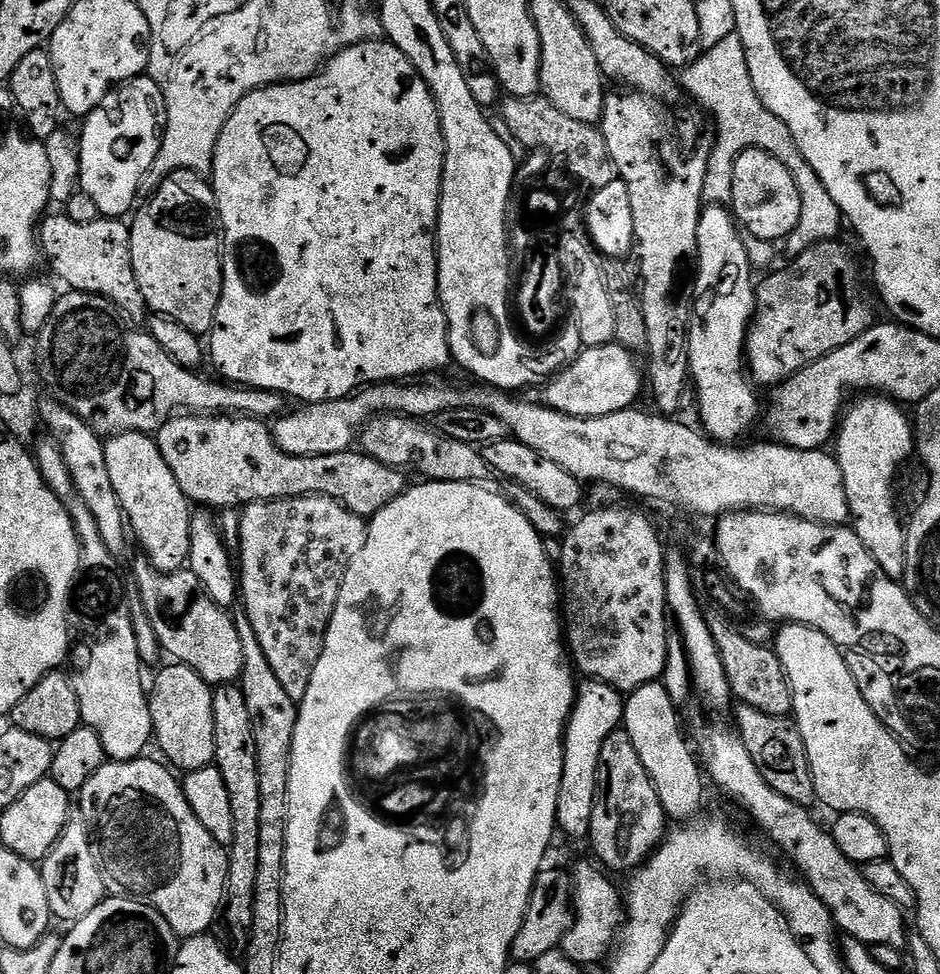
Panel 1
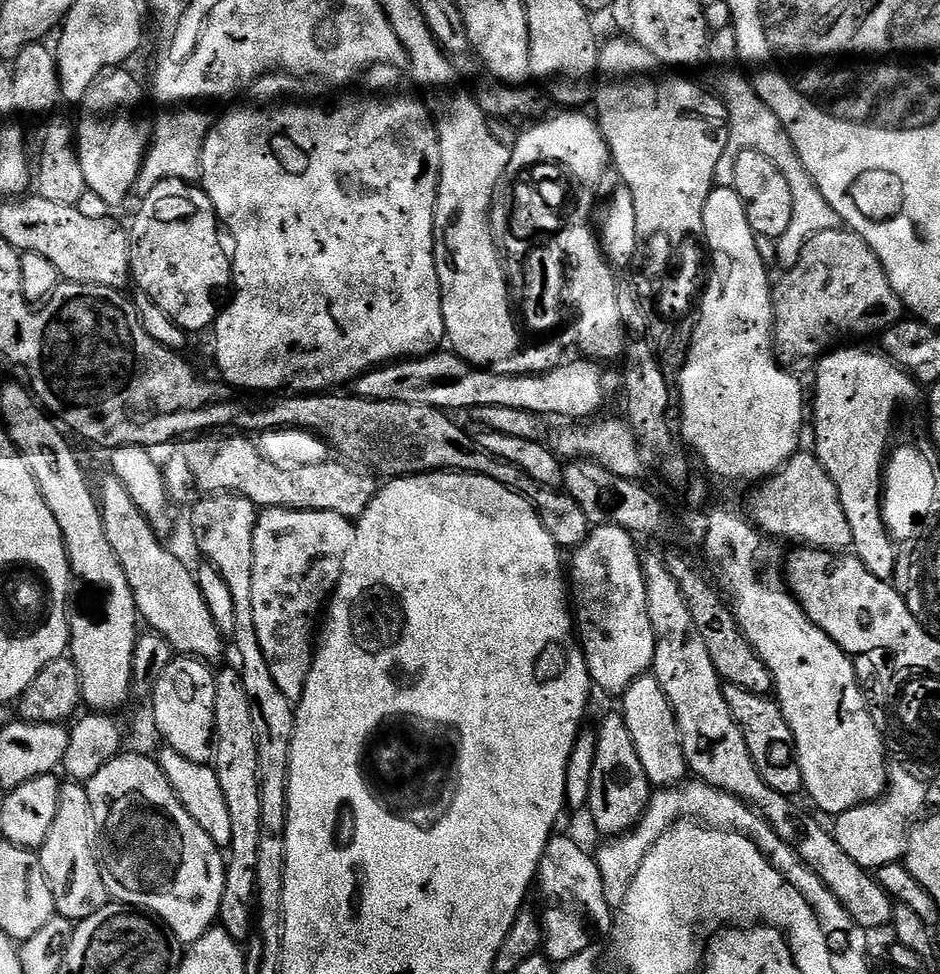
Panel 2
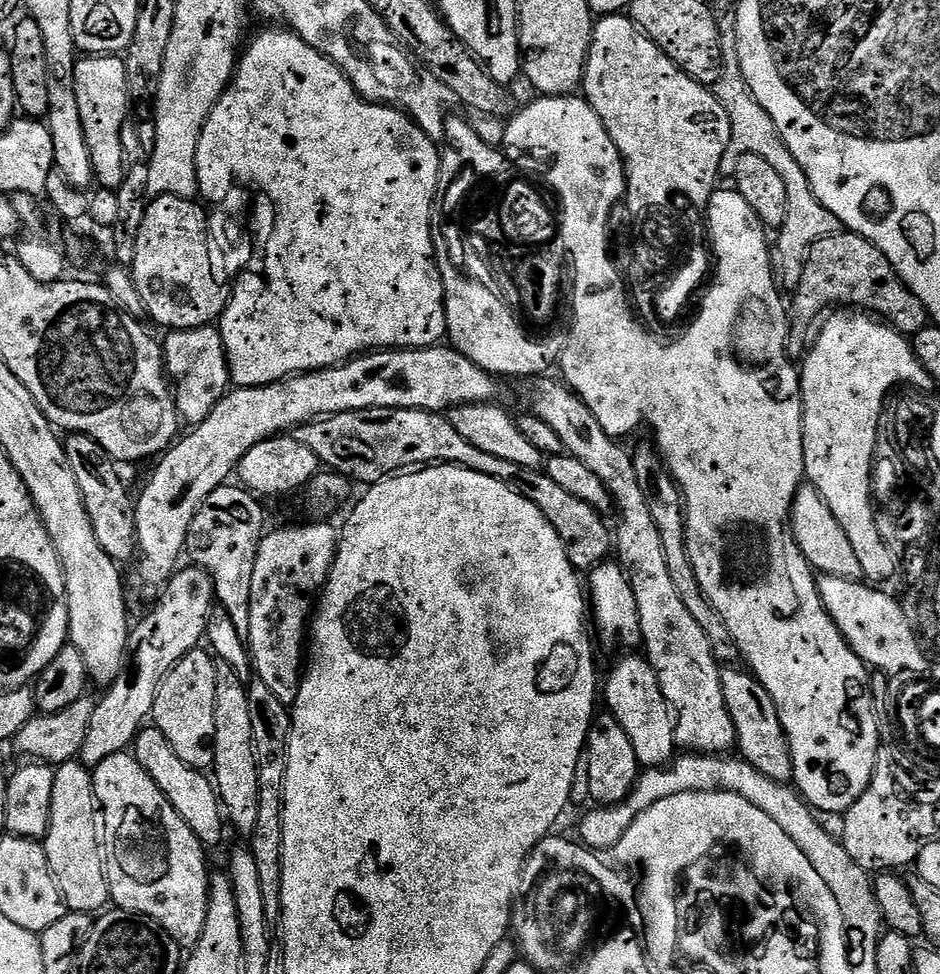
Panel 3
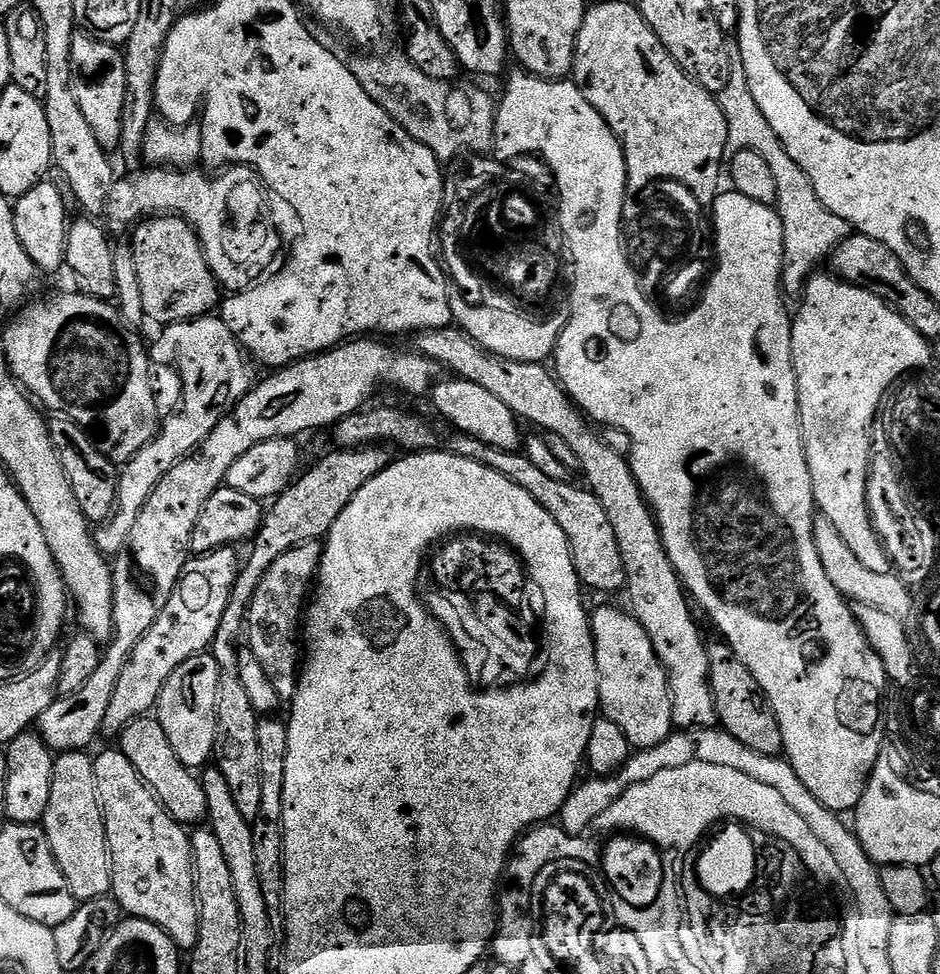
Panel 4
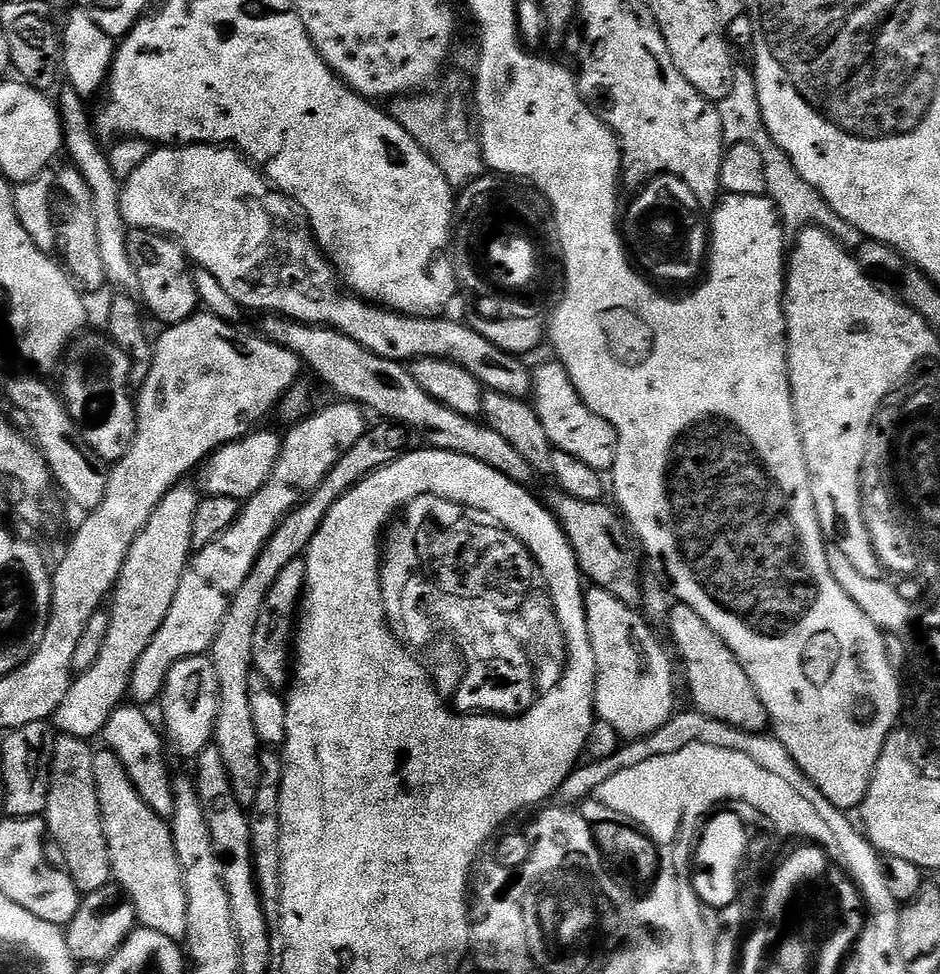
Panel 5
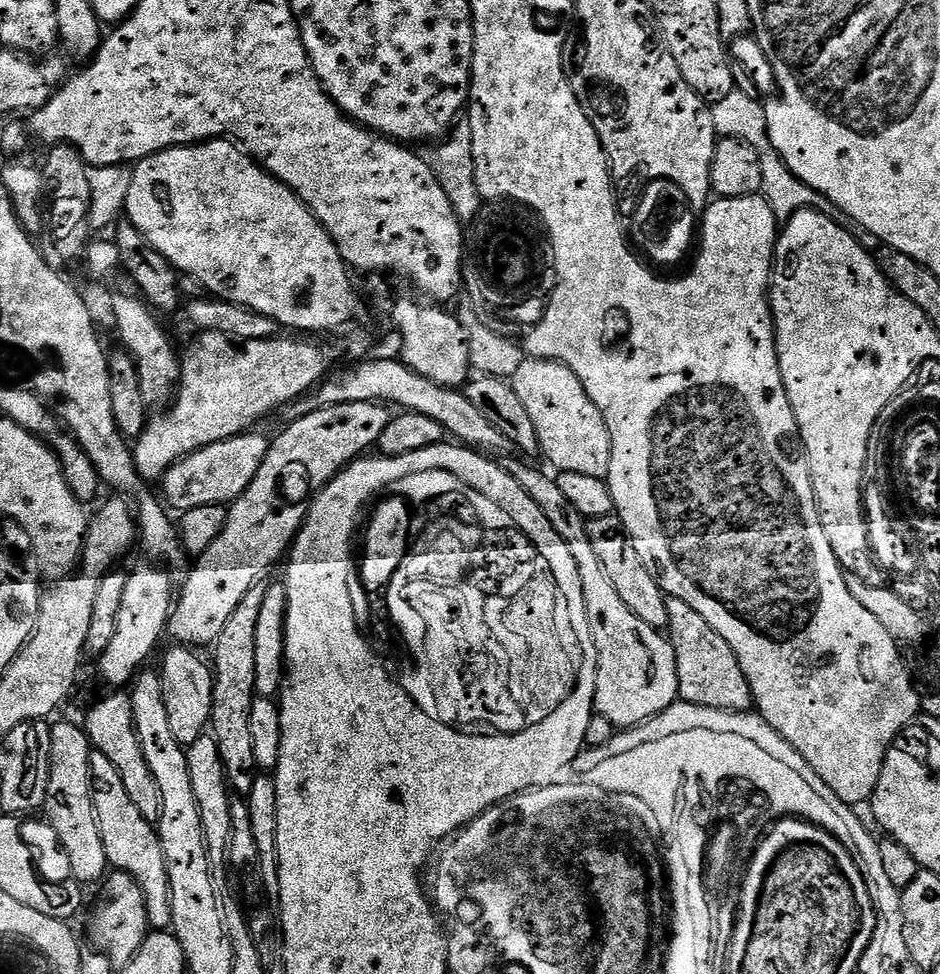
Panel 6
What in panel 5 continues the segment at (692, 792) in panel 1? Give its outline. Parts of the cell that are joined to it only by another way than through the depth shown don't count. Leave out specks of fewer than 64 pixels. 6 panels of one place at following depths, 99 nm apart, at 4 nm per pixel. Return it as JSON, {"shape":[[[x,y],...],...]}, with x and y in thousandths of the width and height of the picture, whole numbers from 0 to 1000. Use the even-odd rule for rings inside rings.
{"shape":[[[627,603],[621,610],[621,625],[634,681],[634,735],[649,741],[665,761],[683,760],[717,734],[716,675],[710,664],[702,662],[701,655],[688,641],[690,638],[677,624],[657,618],[653,610]]]}

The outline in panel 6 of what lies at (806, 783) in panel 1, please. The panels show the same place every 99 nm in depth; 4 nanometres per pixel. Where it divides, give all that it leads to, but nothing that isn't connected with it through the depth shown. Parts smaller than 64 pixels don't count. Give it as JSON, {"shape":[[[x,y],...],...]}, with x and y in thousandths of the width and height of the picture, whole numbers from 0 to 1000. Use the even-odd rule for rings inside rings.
{"shape":[[[711,612],[709,630],[709,656],[719,677],[722,718],[730,723],[769,731],[800,731],[802,720],[798,700],[781,667],[777,667],[777,659],[772,659],[772,655],[768,655],[768,651],[764,651],[764,647],[760,647],[760,643],[738,626],[738,622],[726,618],[726,614]]]}

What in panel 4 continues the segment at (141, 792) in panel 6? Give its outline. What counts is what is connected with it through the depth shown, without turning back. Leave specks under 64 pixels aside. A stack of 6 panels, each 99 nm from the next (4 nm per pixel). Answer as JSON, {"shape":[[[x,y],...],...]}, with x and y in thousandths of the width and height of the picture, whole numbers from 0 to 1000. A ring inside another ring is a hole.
{"shape":[[[161,734],[149,735],[134,745],[126,757],[126,770],[138,778],[138,786],[151,799],[151,803],[166,816],[170,826],[180,836],[197,848],[213,848],[221,841],[219,814],[214,805],[214,798],[205,790],[198,787],[185,774],[177,749]]]}

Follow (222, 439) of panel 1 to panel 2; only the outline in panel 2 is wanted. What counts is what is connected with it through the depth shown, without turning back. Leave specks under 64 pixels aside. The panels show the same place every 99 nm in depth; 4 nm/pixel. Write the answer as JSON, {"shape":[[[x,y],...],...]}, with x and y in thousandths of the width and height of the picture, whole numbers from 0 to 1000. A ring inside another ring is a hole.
{"shape":[[[251,446],[248,452],[240,453],[231,462],[230,469],[221,476],[221,482],[212,486],[211,501],[217,507],[261,509],[277,524],[282,522],[351,524],[378,536],[400,510],[402,504],[400,493],[399,488],[353,470],[338,478],[297,480],[279,470],[271,455],[263,447]]]}

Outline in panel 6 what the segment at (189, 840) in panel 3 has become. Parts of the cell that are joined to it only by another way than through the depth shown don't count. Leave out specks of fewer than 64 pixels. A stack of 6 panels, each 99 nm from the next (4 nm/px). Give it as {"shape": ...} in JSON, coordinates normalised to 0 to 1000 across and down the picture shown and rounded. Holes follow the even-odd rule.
{"shape":[[[99,771],[96,778],[98,792],[98,822],[104,840],[104,852],[109,856],[109,869],[113,869],[113,881],[120,892],[138,897],[147,906],[155,922],[157,948],[163,954],[179,955],[183,951],[183,927],[181,926],[181,901],[177,897],[177,881],[172,877],[170,855],[151,840],[147,828],[138,823],[121,782],[113,774]]]}

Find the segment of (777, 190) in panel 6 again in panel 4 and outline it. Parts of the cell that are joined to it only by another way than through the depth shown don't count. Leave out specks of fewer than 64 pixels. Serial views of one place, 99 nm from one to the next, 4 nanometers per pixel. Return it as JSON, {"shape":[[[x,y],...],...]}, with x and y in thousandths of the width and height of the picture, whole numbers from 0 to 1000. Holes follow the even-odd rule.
{"shape":[[[776,43],[772,47],[772,55],[777,55],[777,84],[772,84],[772,92],[764,97],[766,112],[772,121],[772,133],[774,134],[774,156],[788,156],[789,154],[802,154],[802,158],[809,159],[819,170],[823,178],[823,187],[828,190],[828,203],[824,213],[830,219],[830,226],[834,229],[834,278],[832,280],[832,299],[835,305],[854,305],[855,294],[861,283],[869,278],[868,270],[871,267],[880,268],[900,244],[909,240],[906,231],[896,224],[891,224],[879,211],[874,211],[874,203],[866,199],[866,191],[862,183],[836,158],[836,150],[823,138],[823,129],[815,125],[815,117],[806,105],[802,105],[802,97],[798,97],[798,84],[794,80],[794,68],[787,59],[787,46]]]}

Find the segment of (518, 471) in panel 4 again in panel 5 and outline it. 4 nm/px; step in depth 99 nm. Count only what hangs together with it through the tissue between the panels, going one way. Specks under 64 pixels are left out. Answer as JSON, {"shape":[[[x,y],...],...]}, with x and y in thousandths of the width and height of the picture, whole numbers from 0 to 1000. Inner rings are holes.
{"shape":[[[587,503],[583,513],[581,512],[581,521],[596,537],[600,547],[604,549],[604,559],[613,570],[618,592],[627,601],[645,606],[645,610],[653,610],[653,614],[657,614],[657,618],[677,624],[683,616],[683,590],[681,591],[681,583],[677,580],[677,571],[672,568],[671,561],[668,560],[670,550],[666,545],[665,535],[657,529],[656,523],[650,516],[637,513],[619,515],[619,511],[609,511],[606,507],[595,503]]]}

